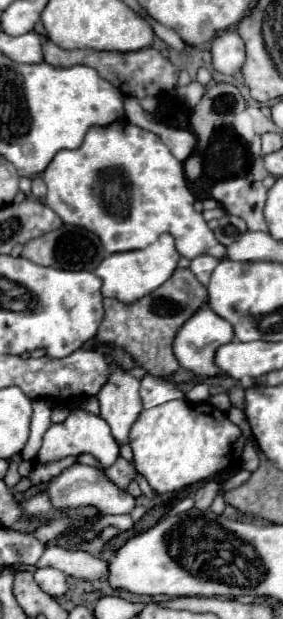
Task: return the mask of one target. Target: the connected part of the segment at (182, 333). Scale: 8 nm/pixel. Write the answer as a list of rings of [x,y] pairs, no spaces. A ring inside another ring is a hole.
[[[204,303],[176,333],[176,339],[174,339],[174,355],[178,359],[178,363],[188,369],[188,371],[194,371],[194,375],[218,375],[218,367],[214,367],[214,351],[222,345],[222,343],[228,343],[234,339],[234,333],[232,333],[232,327],[226,319],[222,319],[220,315],[216,315],[208,303]]]

